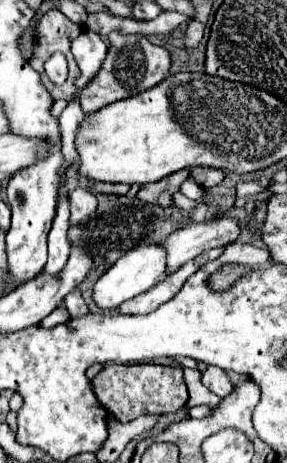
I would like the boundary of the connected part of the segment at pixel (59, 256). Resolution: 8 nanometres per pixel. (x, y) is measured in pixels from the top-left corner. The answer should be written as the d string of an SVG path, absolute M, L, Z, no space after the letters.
M61 186L61 198L59 198L59 210L53 222L53 228L49 232L49 260L43 268L43 274L57 276L65 268L69 260L71 246L67 242L67 228L69 228L69 200L65 194L65 186Z

